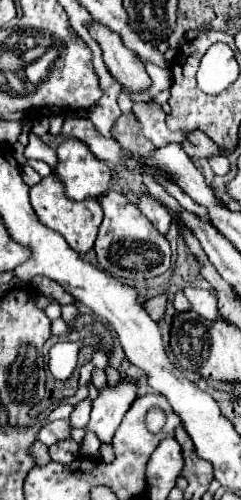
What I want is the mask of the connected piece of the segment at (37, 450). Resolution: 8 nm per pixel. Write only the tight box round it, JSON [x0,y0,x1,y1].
[32,441,50,465]

